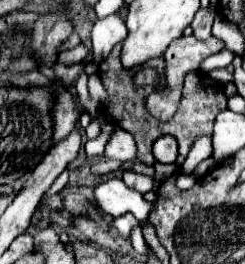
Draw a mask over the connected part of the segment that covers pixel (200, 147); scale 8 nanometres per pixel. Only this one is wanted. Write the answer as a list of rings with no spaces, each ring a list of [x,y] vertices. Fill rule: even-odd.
[[[207,136],[199,138],[199,140],[193,144],[189,156],[185,158],[185,162],[183,162],[183,166],[181,166],[183,174],[193,174],[195,166],[197,166],[199,162],[203,162],[205,158],[211,156],[211,150],[213,150],[213,148],[211,148],[211,140],[209,140]]]

